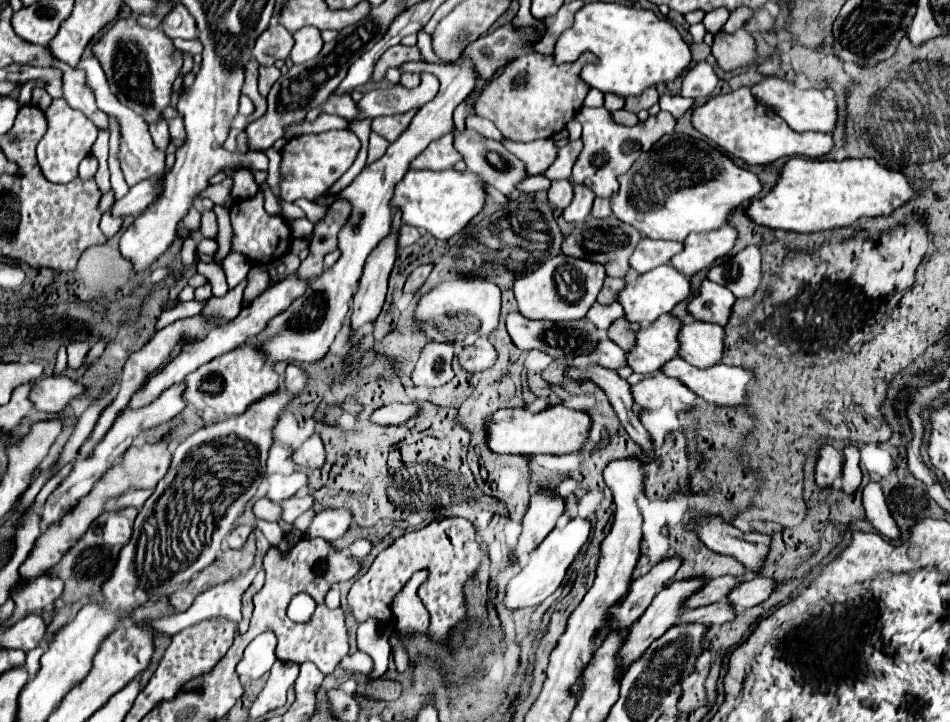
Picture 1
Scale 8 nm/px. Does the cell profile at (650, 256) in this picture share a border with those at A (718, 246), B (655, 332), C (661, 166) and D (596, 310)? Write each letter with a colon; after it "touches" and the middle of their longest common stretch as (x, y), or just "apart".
A: touches (677, 253)
B: apart
C: touches (662, 239)
D: apart

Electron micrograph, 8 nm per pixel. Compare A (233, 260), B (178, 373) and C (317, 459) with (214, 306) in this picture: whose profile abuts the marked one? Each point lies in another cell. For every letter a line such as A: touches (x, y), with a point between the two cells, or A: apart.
A: touches (237, 285)
B: touches (234, 318)
C: apart

